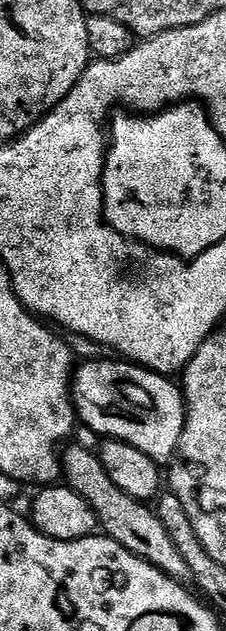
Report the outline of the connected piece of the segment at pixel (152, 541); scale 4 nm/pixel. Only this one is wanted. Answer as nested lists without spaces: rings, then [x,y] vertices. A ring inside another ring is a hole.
[[[75,443],[63,448],[62,479],[70,489],[74,489],[74,493],[78,493],[78,497],[82,497],[82,501],[86,501],[86,505],[90,505],[90,509],[94,509],[99,530],[109,539],[118,541],[122,549],[154,565],[171,579],[191,580],[192,575],[186,560],[178,553],[171,534],[166,531],[157,512],[148,503],[139,503],[134,497],[126,497],[126,493],[122,493],[122,489],[118,489],[118,485],[110,481],[110,473],[106,473],[99,454],[93,448],[91,451],[90,448]]]

